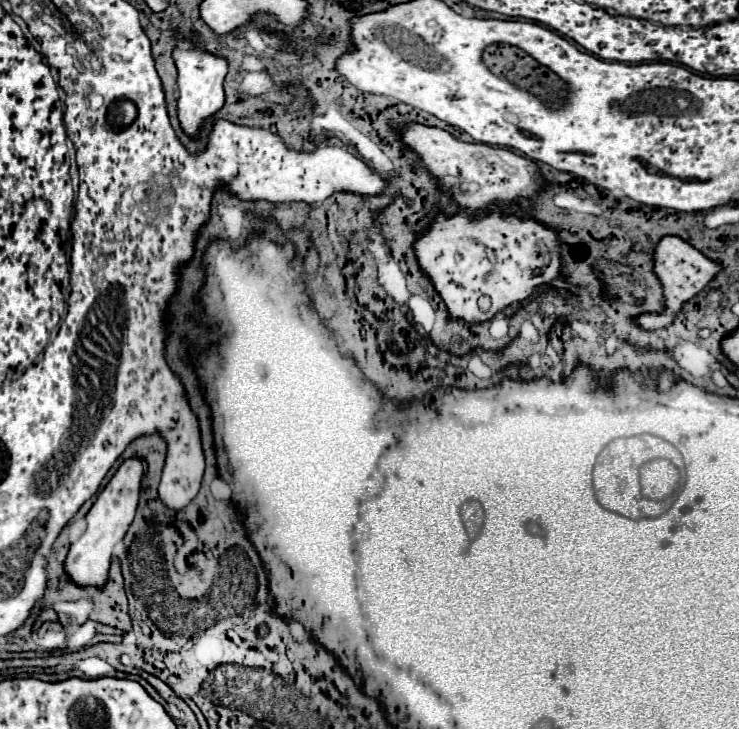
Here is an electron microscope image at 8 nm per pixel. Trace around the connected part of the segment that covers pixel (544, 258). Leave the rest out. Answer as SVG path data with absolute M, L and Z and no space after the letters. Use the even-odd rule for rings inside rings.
M438 215L436 227L416 243L416 255L420 259L420 267L424 267L424 273L432 279L436 291L444 299L450 317L464 319L468 323L488 321L500 309L526 299L536 287L560 279L560 251L556 251L556 235L552 235L548 227L540 227L540 223L532 223L532 219L500 219L500 215L488 215L488 219L472 223L468 215L454 215L452 219L440 219ZM480 295L490 297L492 305L488 311L480 311Z

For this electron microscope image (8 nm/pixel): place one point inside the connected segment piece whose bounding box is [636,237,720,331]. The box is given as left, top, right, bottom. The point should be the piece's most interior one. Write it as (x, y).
(684, 272)

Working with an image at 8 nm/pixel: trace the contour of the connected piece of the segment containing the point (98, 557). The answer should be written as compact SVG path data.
M128 459L120 465L112 481L106 485L106 489L98 495L96 503L86 515L88 529L84 535L70 545L66 561L64 561L64 573L66 577L78 585L78 587L104 587L108 583L108 571L112 563L112 549L118 541L124 539L134 513L138 505L138 493L141 490L141 481L144 477L144 463L140 459Z

